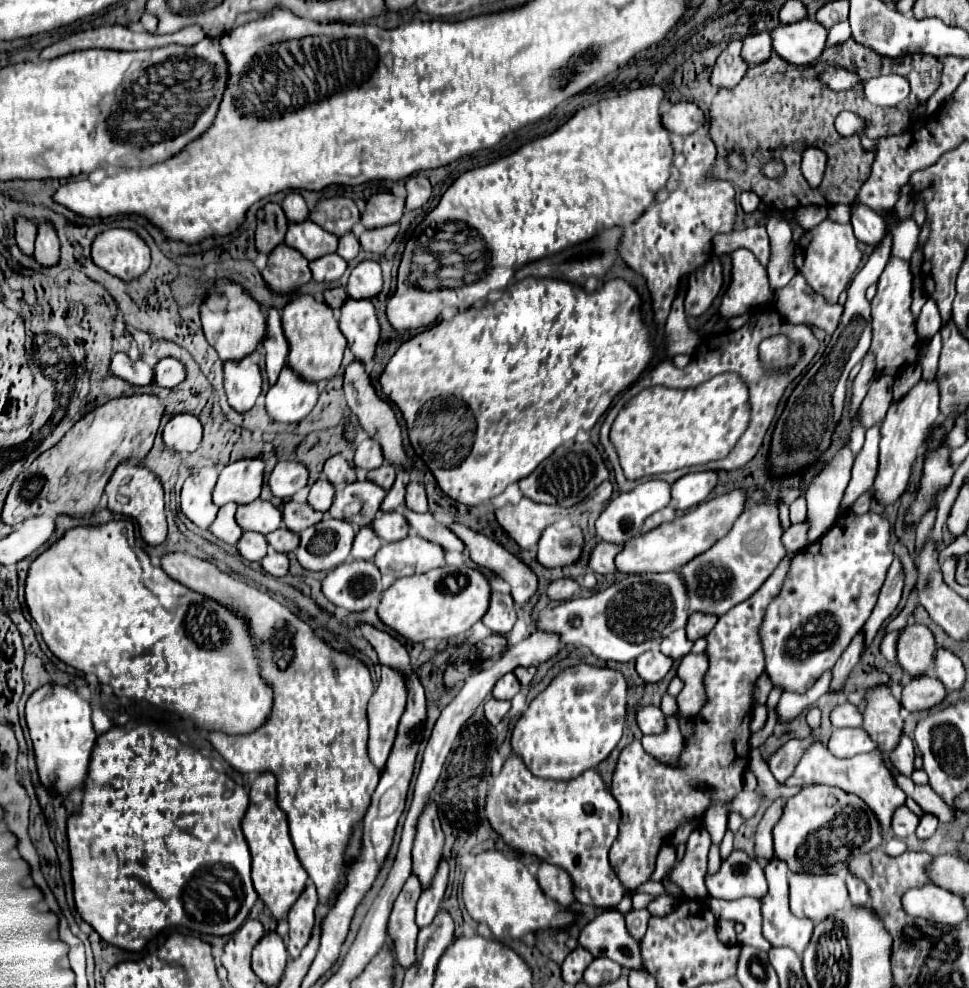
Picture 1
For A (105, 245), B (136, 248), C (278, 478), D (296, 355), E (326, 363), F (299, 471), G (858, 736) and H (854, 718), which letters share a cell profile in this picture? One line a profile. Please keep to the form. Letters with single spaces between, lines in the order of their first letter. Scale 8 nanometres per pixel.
A B
C F
D E
G
H

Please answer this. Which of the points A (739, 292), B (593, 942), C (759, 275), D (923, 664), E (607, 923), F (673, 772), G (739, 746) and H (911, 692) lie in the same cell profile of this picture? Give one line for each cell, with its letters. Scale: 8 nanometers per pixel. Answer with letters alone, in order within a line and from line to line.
A C
B E
D
F G
H

